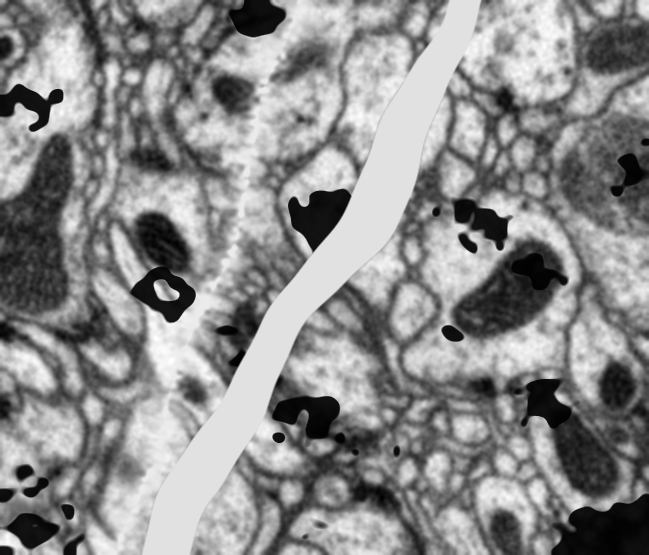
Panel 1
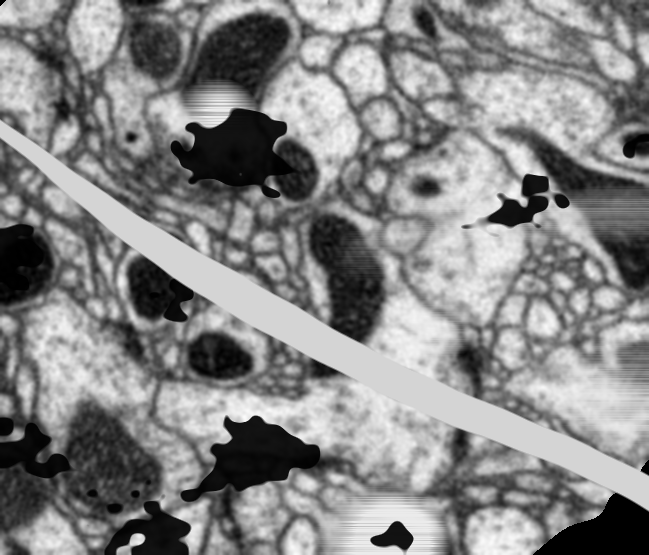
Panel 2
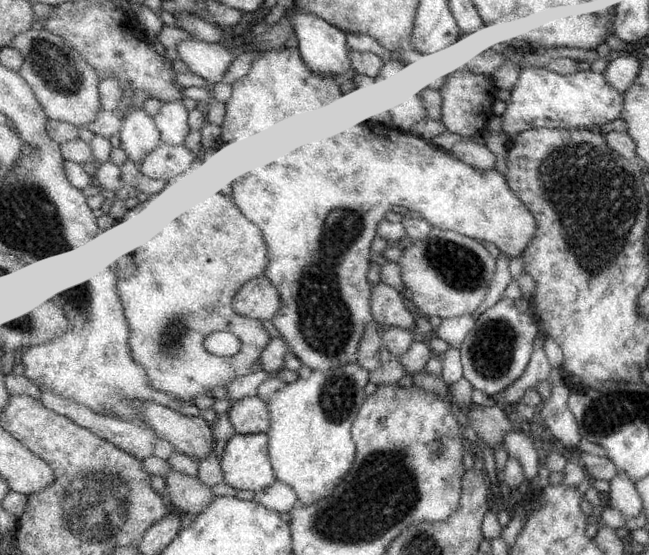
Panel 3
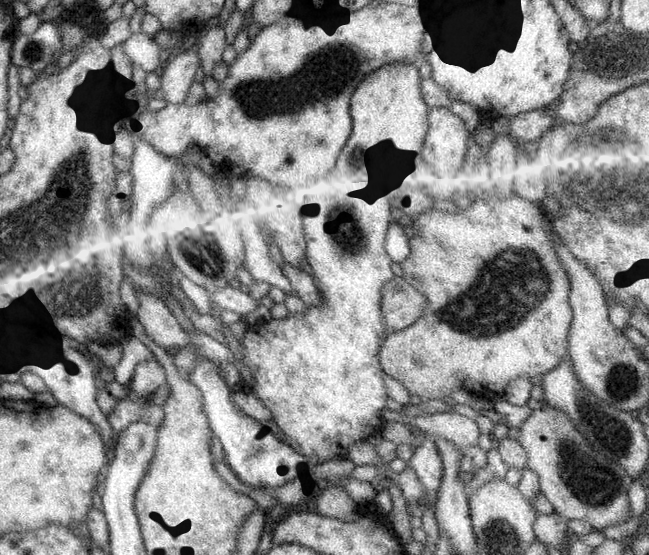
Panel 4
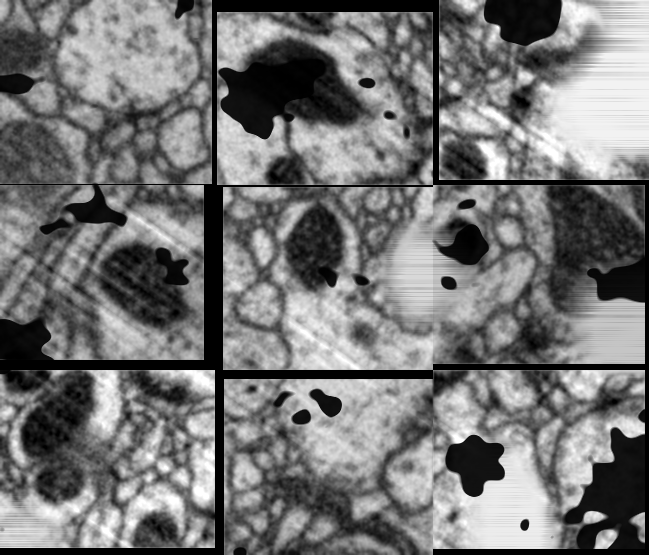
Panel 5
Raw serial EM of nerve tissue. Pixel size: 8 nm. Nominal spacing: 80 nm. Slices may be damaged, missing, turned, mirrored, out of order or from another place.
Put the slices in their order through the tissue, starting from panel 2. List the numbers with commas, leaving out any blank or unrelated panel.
2, 3, 5, 4, 1

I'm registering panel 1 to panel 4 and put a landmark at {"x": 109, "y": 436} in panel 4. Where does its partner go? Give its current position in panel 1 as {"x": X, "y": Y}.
{"x": 79, "y": 439}

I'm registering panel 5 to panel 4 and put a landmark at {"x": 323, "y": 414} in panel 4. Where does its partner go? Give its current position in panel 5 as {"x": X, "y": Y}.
{"x": 342, "y": 424}

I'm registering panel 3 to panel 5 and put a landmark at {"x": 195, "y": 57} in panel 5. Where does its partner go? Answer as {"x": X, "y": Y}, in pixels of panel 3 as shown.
{"x": 294, "y": 536}

